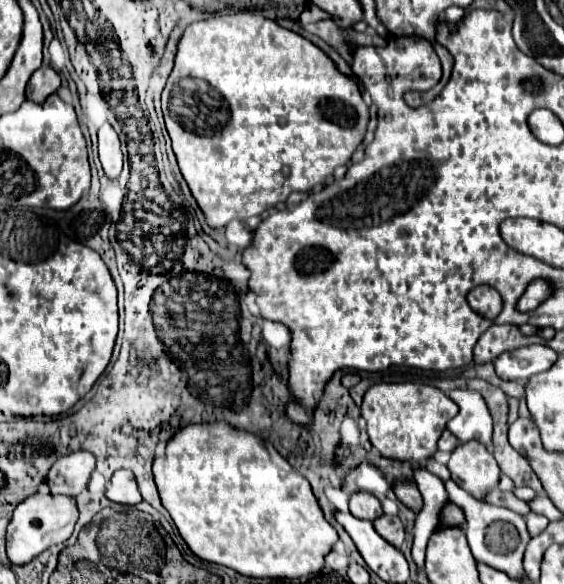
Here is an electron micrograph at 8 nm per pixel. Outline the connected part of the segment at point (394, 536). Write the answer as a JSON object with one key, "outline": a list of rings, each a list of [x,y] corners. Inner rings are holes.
{"outline":[[[382,514],[382,516],[378,516],[374,520],[374,528],[392,546],[396,546],[396,548],[402,546],[402,542],[404,542],[404,524],[402,524],[402,520],[398,516]]]}

